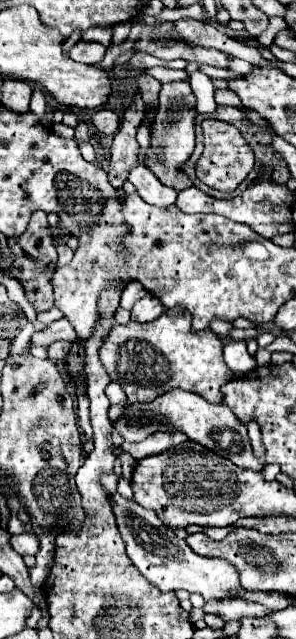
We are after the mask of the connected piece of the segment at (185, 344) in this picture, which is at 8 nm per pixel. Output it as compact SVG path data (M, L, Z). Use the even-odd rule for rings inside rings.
M175 307L175 313L165 311L163 317L155 319L153 323L129 321L127 325L115 325L109 337L105 339L105 345L101 347L99 357L101 357L103 367L111 375L111 379L117 381L127 393L129 403L153 401L155 397L171 389L185 389L185 391L205 397L209 403L221 403L223 399L221 387L233 377L233 373L223 361L223 341L213 331L193 331L191 313L187 313L181 307Z

